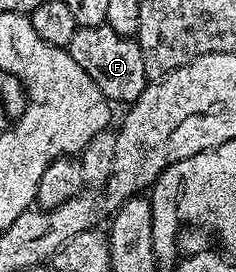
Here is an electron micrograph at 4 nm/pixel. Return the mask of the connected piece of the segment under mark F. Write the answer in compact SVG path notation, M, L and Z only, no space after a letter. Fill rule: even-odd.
M109 24L77 27L74 38L70 38L67 47L70 58L90 74L94 86L102 90L102 94L110 102L116 100L123 106L131 106L143 94L150 81L146 74L146 65L142 62L142 50L135 39L118 34Z

